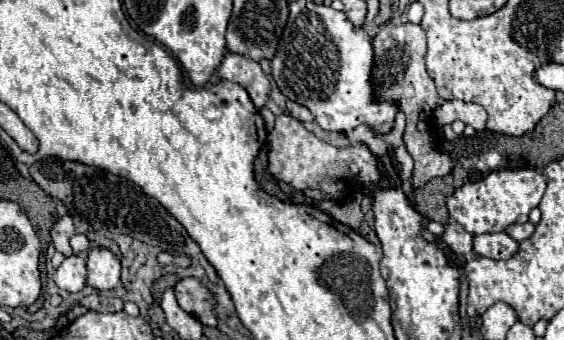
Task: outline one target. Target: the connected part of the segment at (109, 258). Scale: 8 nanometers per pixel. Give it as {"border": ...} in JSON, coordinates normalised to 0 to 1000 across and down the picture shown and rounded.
{"border":[[[161,729],[154,759],[154,835],[168,853],[200,853],[211,835],[215,771],[190,729]]]}

